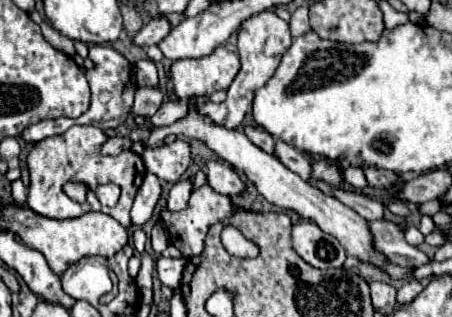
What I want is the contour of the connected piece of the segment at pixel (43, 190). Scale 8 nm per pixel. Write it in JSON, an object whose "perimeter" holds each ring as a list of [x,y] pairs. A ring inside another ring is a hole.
{"perimeter":[[[74,125],[72,129],[68,129],[66,133],[62,133],[58,137],[50,137],[50,139],[36,143],[28,155],[28,169],[30,169],[28,207],[34,213],[38,213],[42,217],[50,217],[50,219],[74,219],[74,217],[82,217],[90,211],[100,211],[100,213],[114,217],[120,225],[124,225],[128,229],[132,225],[130,223],[132,201],[136,197],[138,185],[142,183],[146,171],[144,171],[142,157],[138,153],[122,151],[120,155],[102,155],[100,145],[104,145],[106,139],[108,139],[108,135],[102,129]],[[68,181],[84,183],[88,187],[86,203],[76,203],[74,199],[70,199],[64,193],[62,185]],[[102,183],[116,183],[122,187],[122,195],[120,195],[120,201],[116,203],[116,207],[100,205],[94,189]]]}

